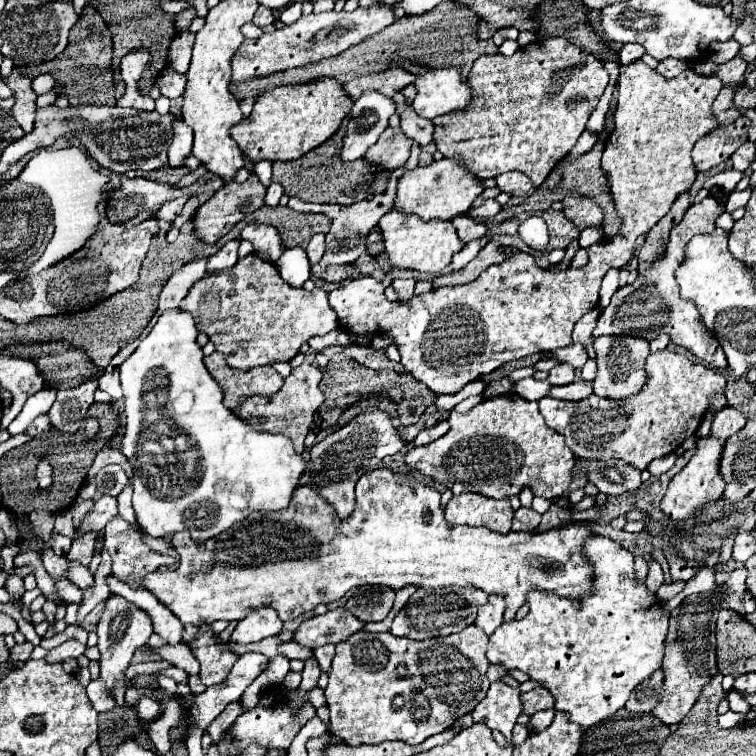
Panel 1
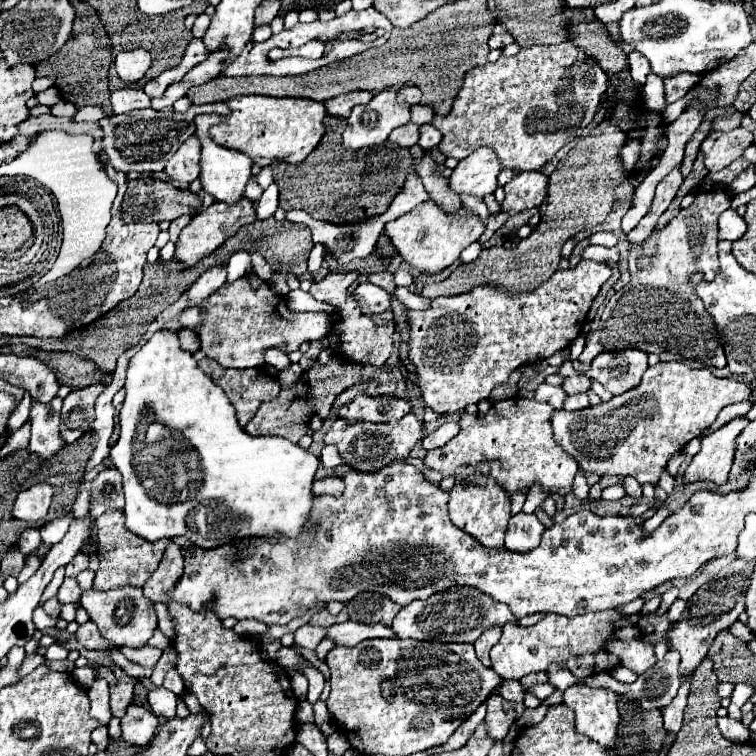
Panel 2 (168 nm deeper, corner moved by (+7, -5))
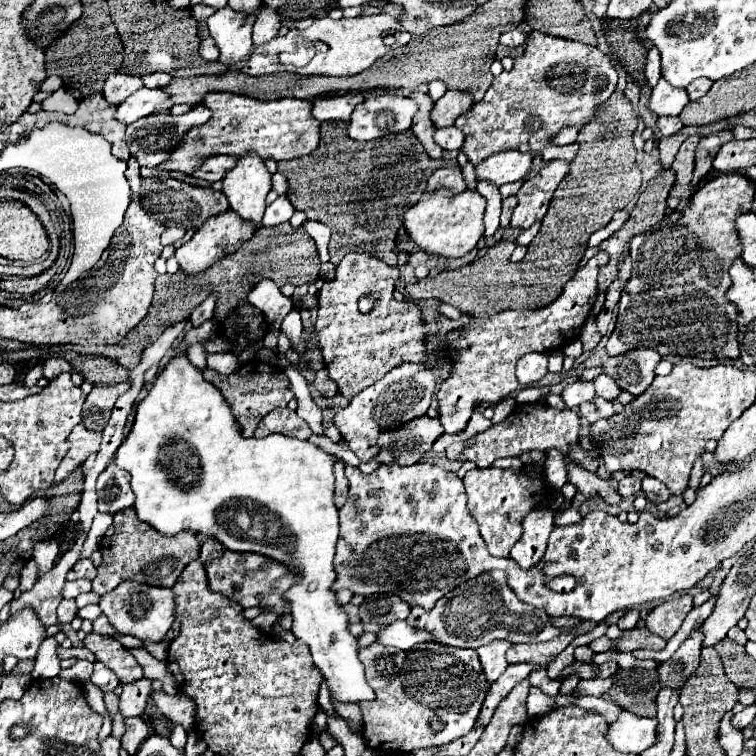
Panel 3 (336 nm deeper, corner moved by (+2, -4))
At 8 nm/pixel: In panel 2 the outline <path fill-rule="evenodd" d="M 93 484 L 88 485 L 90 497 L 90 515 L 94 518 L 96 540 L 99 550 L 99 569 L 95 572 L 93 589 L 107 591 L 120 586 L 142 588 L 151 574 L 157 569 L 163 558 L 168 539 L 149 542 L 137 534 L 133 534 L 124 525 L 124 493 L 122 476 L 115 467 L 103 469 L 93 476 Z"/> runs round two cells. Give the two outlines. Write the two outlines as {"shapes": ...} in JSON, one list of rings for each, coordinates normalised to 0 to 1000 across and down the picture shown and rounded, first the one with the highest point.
{"shapes":[[[[152,618],[136,620],[123,630],[123,640],[116,642],[119,657],[119,681],[124,687],[135,683],[142,675],[161,675],[164,672],[164,652],[161,630]]],[[[142,675],[135,683],[124,687],[127,697],[127,714],[131,728],[131,753],[126,757],[123,779],[142,782],[159,775],[176,775],[188,778],[200,759],[208,753],[216,738],[222,713],[197,717],[181,706],[176,706],[164,694],[161,675]]]]}

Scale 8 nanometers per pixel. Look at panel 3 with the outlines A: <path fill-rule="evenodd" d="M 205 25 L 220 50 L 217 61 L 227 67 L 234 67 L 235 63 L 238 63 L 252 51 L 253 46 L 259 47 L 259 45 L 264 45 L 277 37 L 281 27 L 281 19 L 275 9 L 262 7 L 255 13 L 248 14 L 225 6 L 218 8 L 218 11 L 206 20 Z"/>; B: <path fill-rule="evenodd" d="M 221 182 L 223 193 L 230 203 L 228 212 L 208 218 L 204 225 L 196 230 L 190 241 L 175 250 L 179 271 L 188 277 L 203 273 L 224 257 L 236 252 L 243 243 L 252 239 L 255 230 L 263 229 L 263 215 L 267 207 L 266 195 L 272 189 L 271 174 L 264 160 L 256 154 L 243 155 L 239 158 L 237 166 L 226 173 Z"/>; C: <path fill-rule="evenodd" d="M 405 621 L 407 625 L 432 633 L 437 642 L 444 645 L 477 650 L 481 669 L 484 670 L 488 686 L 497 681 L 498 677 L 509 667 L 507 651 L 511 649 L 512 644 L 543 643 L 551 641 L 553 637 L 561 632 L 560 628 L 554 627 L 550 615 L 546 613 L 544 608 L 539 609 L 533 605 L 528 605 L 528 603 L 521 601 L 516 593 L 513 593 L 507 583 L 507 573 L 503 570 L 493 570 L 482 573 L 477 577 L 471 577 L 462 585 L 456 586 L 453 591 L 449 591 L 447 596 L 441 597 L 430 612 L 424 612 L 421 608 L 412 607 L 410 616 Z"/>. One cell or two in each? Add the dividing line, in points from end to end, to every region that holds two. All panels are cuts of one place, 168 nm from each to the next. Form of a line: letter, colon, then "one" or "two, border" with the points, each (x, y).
A: two, border (262, 8), (252, 25), (253, 45)
B: two, border (229, 209), (231, 208), (237, 212), (254, 230)
C: two, border (513, 643), (508, 640), (497, 639), (483, 644), (477, 650)

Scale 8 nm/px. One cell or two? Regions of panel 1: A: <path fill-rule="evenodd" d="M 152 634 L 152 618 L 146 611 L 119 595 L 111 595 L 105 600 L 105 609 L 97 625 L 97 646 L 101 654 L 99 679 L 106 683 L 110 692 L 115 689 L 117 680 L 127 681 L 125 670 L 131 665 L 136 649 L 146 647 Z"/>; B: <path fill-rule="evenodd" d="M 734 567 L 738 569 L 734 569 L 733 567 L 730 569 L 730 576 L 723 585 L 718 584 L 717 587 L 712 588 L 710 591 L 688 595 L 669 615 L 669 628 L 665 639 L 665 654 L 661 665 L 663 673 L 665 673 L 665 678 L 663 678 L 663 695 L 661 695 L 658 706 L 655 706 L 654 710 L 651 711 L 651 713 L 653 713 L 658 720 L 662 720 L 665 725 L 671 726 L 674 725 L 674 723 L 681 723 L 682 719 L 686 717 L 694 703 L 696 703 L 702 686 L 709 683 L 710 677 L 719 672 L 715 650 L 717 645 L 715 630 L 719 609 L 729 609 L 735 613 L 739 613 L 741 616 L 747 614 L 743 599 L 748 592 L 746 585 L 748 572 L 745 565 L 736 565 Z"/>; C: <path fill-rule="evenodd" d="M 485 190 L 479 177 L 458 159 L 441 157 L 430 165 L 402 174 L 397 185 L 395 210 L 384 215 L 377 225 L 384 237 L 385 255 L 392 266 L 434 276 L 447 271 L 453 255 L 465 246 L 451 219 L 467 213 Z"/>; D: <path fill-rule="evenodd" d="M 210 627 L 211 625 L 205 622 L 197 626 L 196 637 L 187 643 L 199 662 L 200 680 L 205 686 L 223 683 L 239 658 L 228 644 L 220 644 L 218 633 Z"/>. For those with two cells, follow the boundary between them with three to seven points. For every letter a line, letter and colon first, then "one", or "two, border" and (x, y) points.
A: one
B: one
C: two, border (395, 210), (402, 209), (405, 212), (417, 214), (425, 219), (443, 218), (450, 220)
D: one

